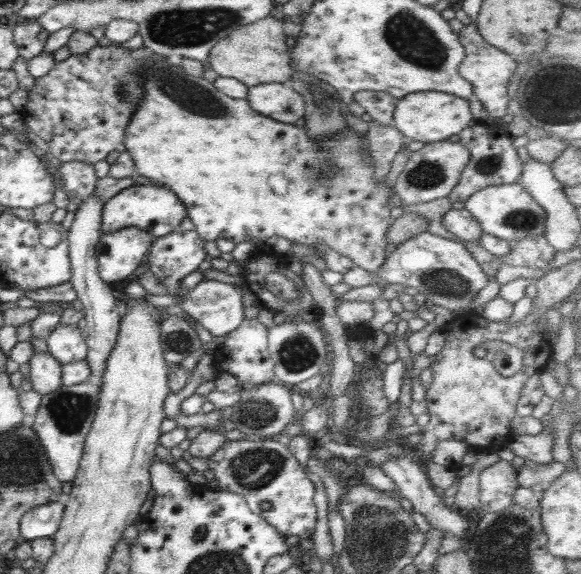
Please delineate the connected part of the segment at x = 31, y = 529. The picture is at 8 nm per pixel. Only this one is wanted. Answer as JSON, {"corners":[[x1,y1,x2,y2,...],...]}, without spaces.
{"corners":[[63,500,32,508,20,520,21,536,30,541,36,538,52,538,60,526,64,510]]}

